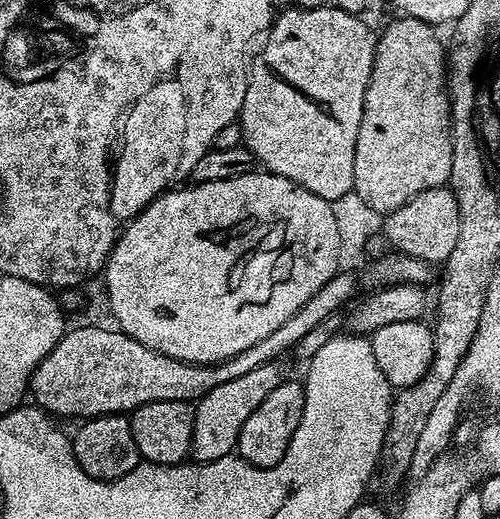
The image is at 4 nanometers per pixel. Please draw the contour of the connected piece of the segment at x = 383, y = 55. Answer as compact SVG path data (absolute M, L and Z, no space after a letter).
M396 17L393 23L388 23L384 27L384 32L376 35L376 52L374 53L374 63L370 73L370 81L366 85L366 97L364 98L364 108L362 109L362 121L358 125L358 137L356 138L356 148L354 149L354 181L352 191L355 192L362 201L370 205L372 209L379 213L387 213L401 207L410 197L422 193L426 189L443 187L447 184L450 175L450 157L452 156L452 146L450 145L450 129L448 128L448 96L446 94L446 47L440 44L440 39L435 35L433 24L423 23L417 19L407 17Z

